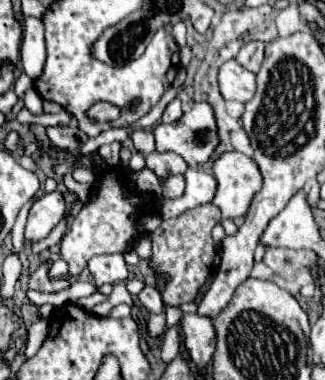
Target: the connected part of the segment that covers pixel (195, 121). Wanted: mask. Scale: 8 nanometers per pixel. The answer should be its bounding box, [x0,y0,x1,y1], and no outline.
[153,103,219,165]

